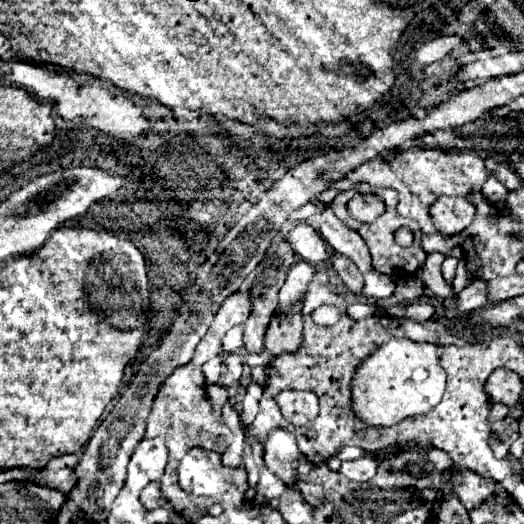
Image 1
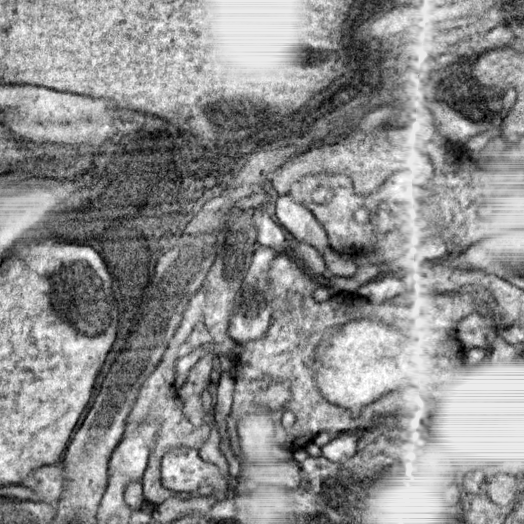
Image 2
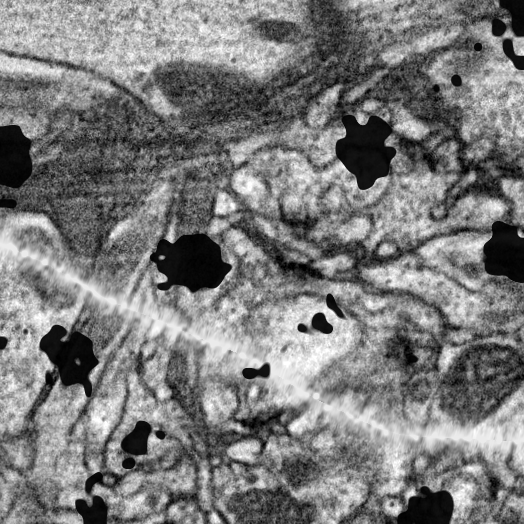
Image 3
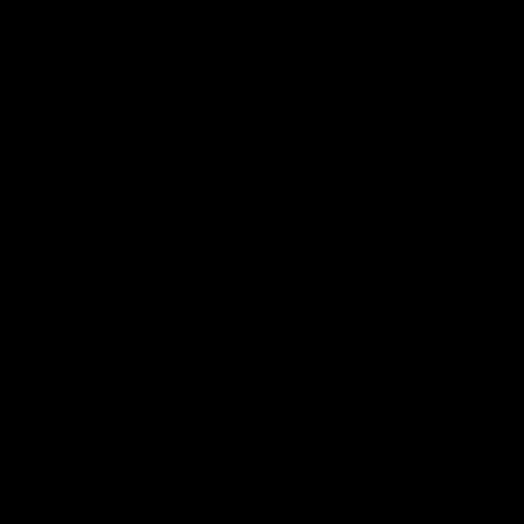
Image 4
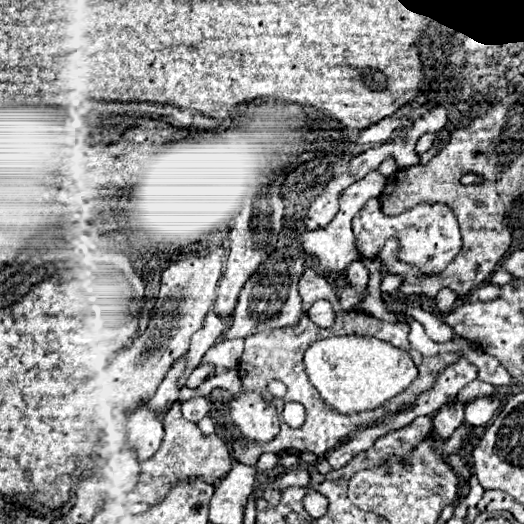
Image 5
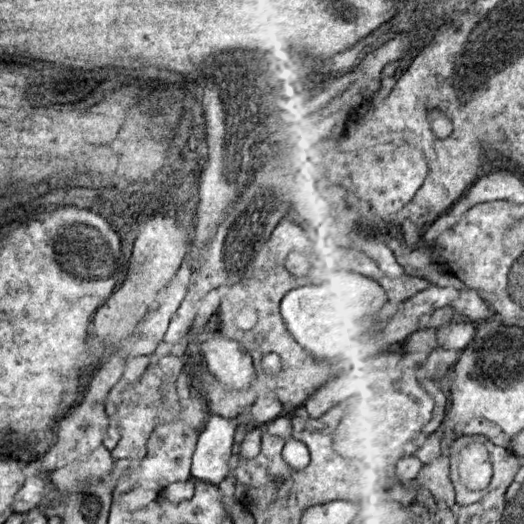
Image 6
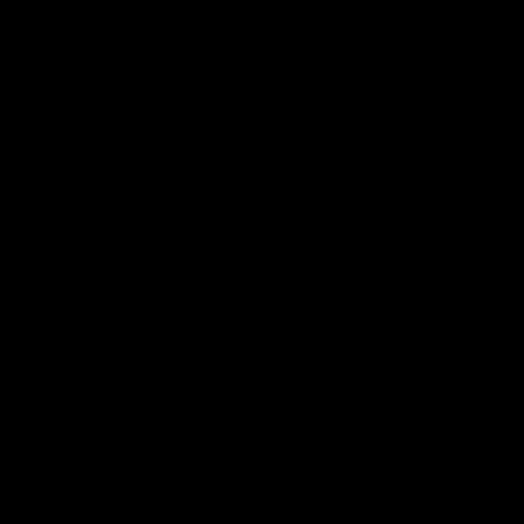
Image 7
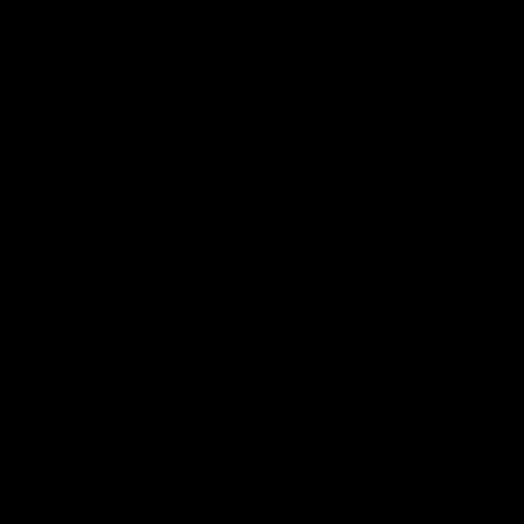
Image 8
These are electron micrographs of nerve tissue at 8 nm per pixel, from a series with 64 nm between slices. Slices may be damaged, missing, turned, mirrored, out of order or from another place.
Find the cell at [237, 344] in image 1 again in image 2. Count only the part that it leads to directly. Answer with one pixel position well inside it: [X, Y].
[194, 343]

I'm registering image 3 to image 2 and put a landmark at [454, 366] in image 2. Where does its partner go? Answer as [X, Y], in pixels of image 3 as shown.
[402, 365]

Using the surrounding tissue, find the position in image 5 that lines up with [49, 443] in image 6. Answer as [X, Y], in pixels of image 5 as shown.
[72, 502]

